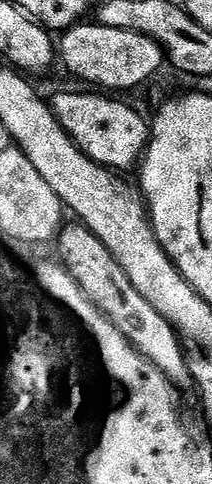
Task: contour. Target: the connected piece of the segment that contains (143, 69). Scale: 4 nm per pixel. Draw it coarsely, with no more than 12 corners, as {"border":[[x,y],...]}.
{"border":[[71,26],[60,62],[106,92],[134,90],[164,66],[153,38]]}

